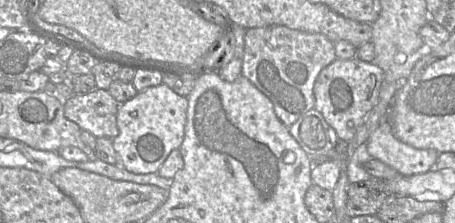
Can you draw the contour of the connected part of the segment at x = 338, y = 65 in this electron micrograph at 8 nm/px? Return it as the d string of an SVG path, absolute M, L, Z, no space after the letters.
M337 58L320 71L315 81L313 88L314 108L336 131L338 138L349 142L354 138L369 112L377 104L383 81L383 70L373 62L365 62L359 58Z

